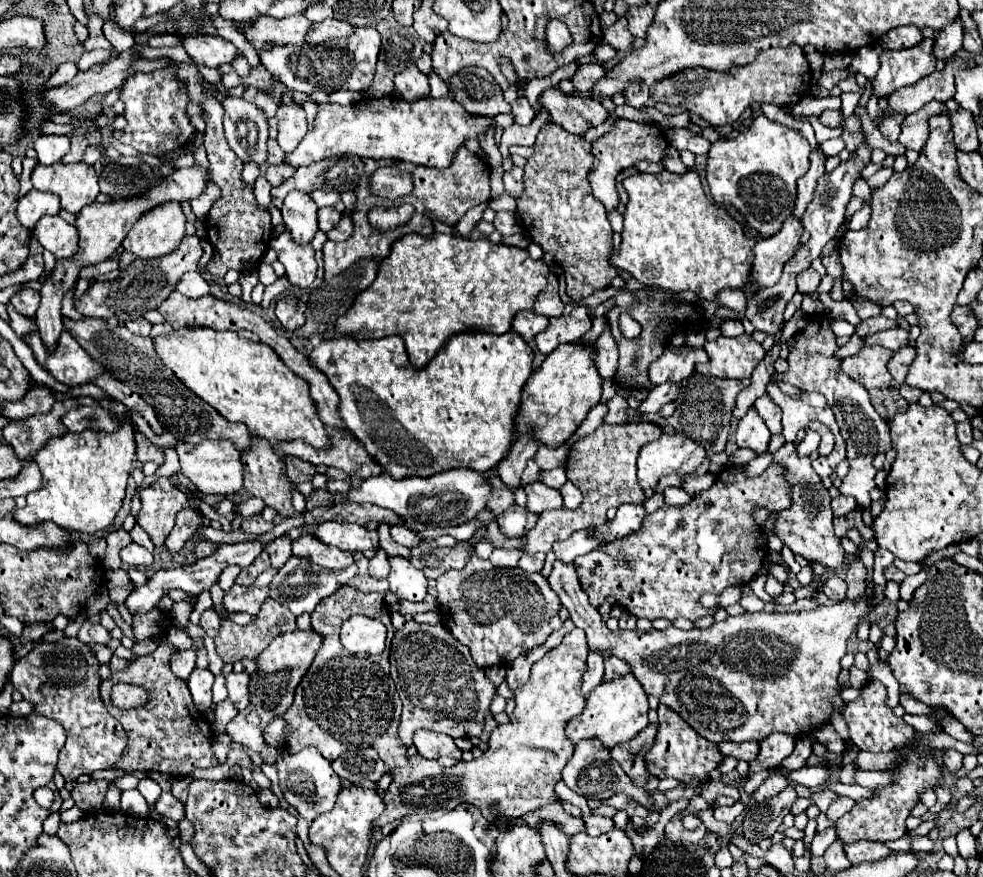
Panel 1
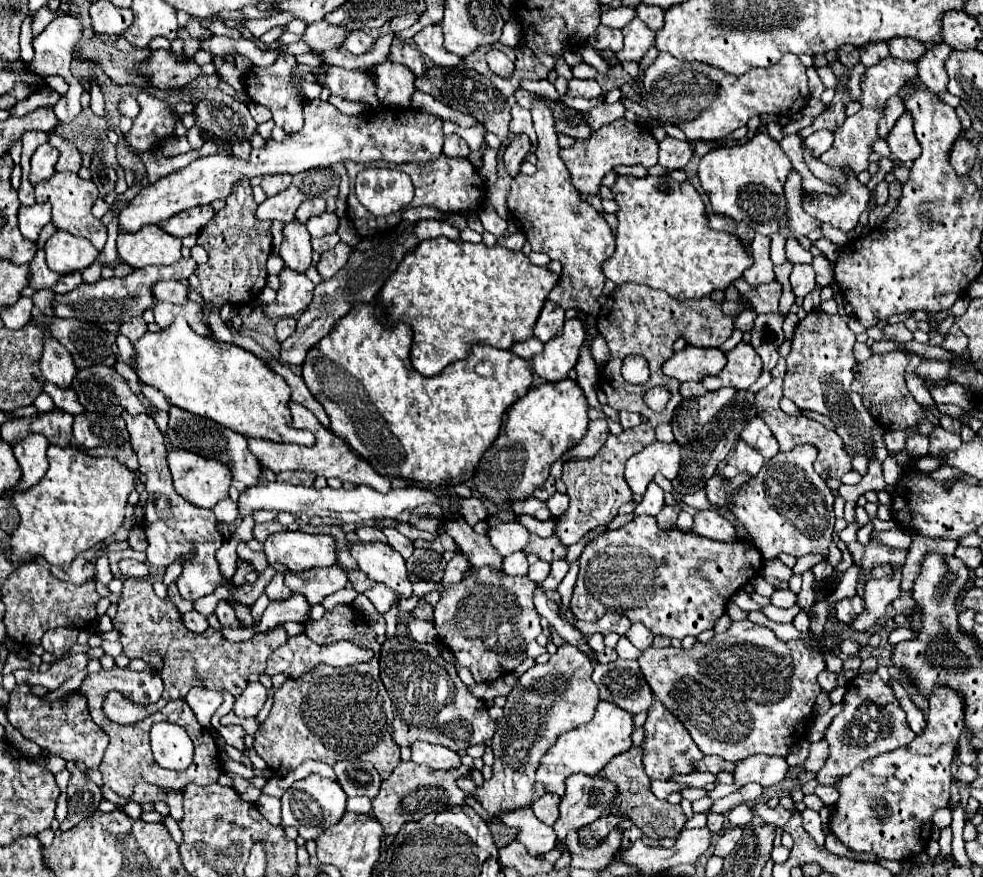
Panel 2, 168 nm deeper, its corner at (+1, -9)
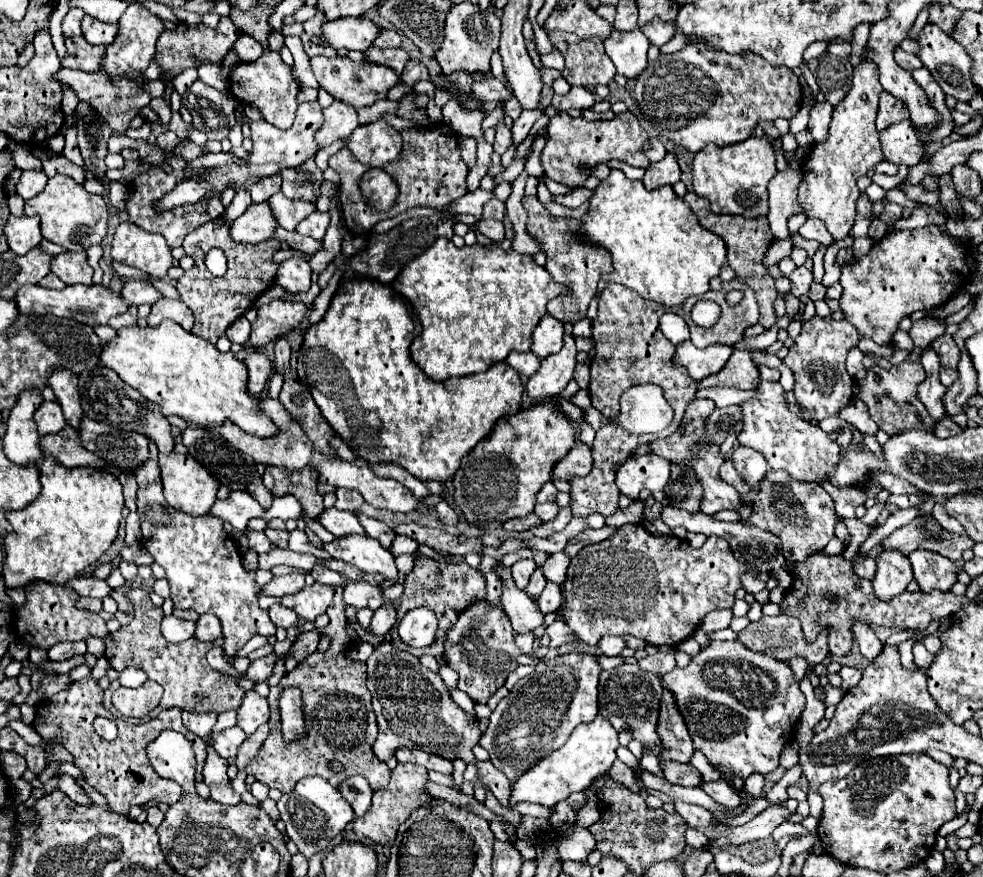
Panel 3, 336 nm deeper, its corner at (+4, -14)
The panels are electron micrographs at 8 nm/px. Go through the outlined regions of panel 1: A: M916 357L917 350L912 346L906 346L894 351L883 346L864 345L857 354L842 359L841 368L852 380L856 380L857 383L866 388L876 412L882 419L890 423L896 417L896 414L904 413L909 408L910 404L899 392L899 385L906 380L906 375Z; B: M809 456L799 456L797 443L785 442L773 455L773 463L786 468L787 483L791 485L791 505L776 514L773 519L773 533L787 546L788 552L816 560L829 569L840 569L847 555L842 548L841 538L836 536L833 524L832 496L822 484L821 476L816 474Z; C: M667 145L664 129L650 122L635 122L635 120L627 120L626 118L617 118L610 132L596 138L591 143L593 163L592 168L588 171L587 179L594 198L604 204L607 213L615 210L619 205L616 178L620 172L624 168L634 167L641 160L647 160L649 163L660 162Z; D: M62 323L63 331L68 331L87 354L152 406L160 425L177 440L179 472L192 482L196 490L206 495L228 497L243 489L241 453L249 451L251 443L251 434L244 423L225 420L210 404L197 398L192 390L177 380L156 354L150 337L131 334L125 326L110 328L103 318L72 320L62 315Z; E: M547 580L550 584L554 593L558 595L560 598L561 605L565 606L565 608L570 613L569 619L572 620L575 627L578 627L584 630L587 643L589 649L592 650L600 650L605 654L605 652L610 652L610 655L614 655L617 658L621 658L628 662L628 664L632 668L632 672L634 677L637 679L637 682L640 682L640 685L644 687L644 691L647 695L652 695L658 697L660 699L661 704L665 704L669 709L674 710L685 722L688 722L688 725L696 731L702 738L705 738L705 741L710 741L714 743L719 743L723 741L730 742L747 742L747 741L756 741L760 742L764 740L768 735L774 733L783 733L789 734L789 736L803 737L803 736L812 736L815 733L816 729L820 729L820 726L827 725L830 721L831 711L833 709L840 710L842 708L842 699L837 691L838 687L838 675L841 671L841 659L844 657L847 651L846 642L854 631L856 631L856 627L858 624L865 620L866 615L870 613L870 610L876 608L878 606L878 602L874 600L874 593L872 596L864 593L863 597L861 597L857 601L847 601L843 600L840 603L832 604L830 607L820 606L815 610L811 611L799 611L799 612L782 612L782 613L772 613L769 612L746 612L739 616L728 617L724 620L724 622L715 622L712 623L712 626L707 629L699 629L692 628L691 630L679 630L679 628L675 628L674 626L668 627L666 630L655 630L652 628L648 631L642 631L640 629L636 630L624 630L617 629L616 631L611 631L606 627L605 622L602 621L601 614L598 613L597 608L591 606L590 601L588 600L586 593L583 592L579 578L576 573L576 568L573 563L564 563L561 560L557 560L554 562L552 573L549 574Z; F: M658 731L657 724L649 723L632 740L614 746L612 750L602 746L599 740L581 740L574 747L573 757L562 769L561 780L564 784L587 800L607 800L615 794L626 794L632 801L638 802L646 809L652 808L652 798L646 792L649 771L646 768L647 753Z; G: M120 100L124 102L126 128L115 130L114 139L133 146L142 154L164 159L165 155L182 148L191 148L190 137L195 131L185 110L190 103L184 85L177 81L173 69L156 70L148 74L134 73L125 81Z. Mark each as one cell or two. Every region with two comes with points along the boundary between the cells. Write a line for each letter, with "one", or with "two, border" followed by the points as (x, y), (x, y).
A: two, border (895, 351), (887, 364), (887, 369), (899, 384)
B: one
C: one
D: two, border (177, 441), (198, 443), (203, 438), (227, 439), (240, 453)
E: one
F: two, border (609, 751), (610, 756), (623, 771), (645, 791)
G: one

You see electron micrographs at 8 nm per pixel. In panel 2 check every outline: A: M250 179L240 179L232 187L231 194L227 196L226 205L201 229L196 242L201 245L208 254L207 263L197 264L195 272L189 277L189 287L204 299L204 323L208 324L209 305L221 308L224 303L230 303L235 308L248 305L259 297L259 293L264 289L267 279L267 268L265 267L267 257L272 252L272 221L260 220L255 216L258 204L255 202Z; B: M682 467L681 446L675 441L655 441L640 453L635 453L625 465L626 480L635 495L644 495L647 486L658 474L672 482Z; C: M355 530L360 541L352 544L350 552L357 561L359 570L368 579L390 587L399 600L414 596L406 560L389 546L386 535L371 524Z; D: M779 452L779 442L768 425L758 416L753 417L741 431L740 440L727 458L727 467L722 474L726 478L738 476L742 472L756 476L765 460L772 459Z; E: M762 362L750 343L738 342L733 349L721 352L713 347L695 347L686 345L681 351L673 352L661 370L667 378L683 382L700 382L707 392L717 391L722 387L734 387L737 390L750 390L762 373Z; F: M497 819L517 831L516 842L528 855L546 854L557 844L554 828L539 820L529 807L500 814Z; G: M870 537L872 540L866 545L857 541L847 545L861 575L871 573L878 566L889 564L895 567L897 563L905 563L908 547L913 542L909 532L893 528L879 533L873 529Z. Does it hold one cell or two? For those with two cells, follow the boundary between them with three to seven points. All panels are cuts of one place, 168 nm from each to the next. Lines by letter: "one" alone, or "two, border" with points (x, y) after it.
A: one
B: one
C: two, border (360, 541), (365, 543), (379, 541), (387, 544)
D: two, border (740, 440), (748, 442), (765, 459)
E: two, border (724, 352), (724, 365), (715, 374), (708, 374), (699, 381)
F: one
G: two, border (872, 540), (876, 539), (881, 544), (887, 546), (907, 549)

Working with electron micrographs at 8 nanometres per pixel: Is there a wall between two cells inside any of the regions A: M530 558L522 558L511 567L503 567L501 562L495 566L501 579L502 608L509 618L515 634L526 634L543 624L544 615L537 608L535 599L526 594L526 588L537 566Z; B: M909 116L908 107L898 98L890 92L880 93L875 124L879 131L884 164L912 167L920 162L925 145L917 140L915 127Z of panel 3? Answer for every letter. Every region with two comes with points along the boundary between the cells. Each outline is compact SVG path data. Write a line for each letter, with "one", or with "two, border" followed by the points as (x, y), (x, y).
A: two, border (510, 567), (509, 570), (514, 583), (524, 591)
B: two, border (908, 119), (892, 123), (879, 131)

